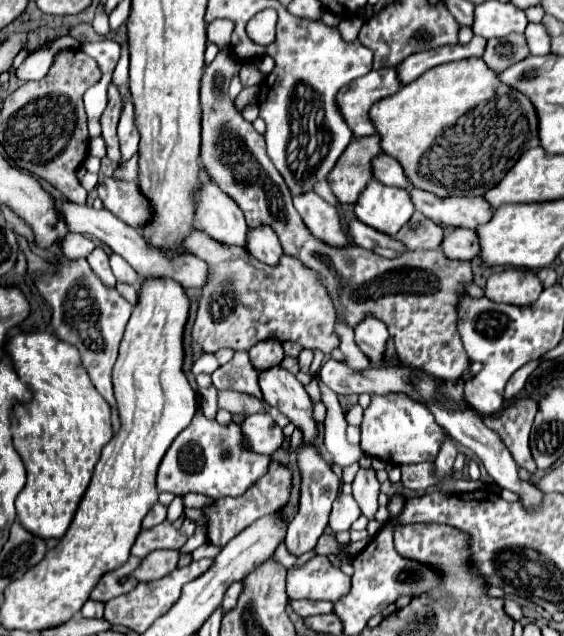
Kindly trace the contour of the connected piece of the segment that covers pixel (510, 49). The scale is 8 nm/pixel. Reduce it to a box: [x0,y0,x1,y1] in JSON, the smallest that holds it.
[484,34,528,72]

